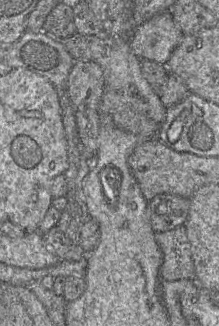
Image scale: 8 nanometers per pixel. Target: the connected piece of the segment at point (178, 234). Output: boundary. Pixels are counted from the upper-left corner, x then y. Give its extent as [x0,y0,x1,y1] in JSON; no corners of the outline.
[155,225,195,280]

